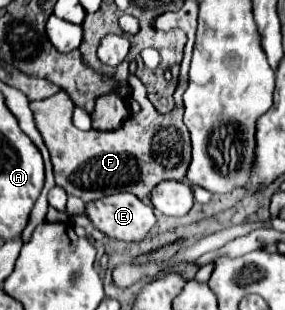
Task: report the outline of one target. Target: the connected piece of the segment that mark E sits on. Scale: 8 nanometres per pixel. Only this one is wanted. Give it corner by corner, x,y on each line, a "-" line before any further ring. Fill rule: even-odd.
127,192
89,202
85,214
105,236
125,242
143,240
155,226
153,208

